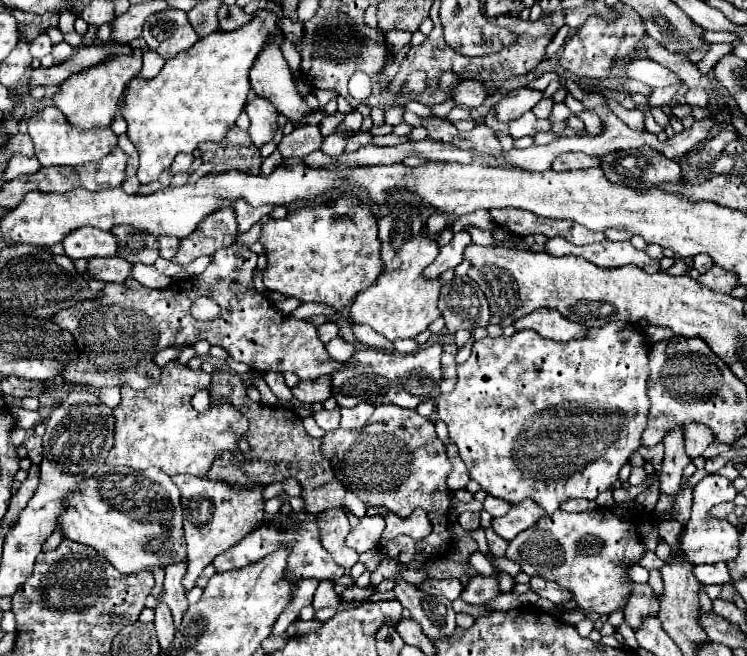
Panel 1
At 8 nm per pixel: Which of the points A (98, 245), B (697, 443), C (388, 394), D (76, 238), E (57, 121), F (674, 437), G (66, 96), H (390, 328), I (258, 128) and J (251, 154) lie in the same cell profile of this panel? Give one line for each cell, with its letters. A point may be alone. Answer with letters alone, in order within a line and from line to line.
A D
B
C
E
F
G
H
I
J

